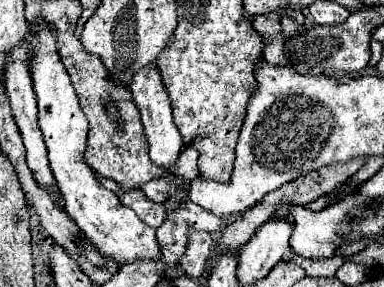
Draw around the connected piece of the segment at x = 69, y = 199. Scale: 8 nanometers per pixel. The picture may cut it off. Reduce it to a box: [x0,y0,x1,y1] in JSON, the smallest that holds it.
[26,23,158,267]

